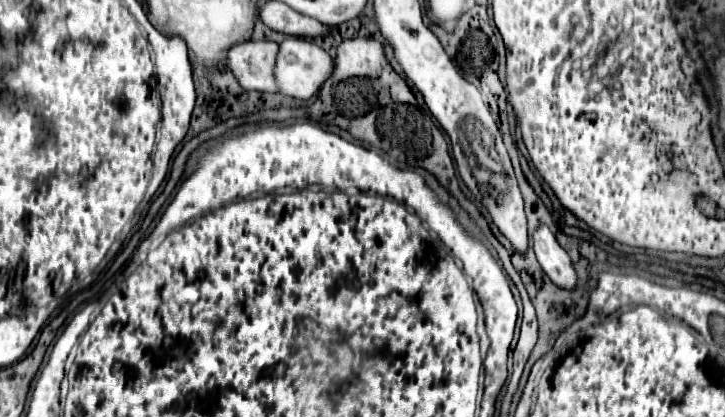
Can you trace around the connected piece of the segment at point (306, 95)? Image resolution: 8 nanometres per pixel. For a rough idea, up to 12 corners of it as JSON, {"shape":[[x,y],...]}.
{"shape":[[289,36],[279,50],[279,92],[309,100],[335,60],[313,40]]}

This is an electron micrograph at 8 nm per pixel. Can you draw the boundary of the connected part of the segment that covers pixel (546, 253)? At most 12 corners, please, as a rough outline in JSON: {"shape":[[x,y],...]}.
{"shape":[[547,226],[533,234],[533,250],[553,284],[575,288],[573,262]]}

